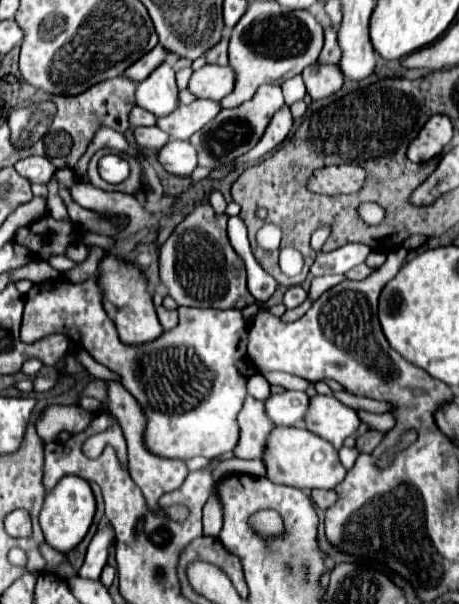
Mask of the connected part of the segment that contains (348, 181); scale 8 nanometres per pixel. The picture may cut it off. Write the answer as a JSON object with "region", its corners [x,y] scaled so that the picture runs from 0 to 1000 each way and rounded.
{"region":[[[778,272],[708,275],[686,281],[673,295],[669,311],[691,321],[769,321],[786,315],[795,301],[795,281]]]}

